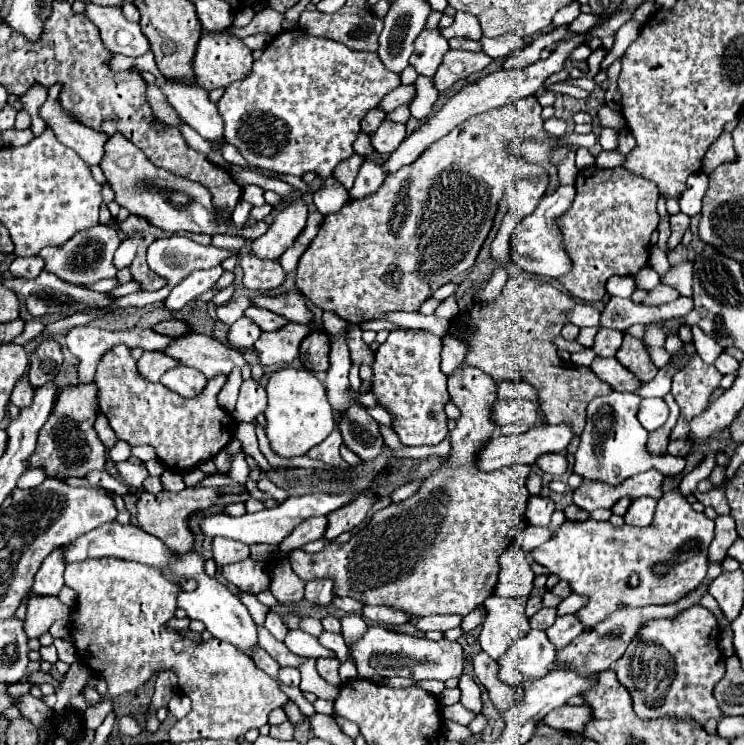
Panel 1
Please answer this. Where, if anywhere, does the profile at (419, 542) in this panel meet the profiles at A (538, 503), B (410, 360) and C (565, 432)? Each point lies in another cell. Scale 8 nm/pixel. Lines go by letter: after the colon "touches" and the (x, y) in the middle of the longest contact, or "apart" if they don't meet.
A: touches (526, 506)
B: touches (448, 389)
C: touches (499, 467)

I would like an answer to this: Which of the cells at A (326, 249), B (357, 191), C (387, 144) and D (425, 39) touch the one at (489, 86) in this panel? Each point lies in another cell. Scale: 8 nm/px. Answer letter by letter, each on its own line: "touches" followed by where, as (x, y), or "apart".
A: touches (459, 125)
B: touches (381, 170)
C: touches (398, 146)
D: apart

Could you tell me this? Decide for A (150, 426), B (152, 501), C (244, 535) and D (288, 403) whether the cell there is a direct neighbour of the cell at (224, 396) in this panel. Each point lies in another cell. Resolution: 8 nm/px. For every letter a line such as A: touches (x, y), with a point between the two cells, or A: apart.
A: touches (216, 398)
B: apart
C: apart
D: apart

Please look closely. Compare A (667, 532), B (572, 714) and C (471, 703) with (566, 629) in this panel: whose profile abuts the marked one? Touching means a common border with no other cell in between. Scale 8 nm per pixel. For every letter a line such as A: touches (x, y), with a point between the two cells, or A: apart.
A: touches (578, 621)
B: apart
C: apart

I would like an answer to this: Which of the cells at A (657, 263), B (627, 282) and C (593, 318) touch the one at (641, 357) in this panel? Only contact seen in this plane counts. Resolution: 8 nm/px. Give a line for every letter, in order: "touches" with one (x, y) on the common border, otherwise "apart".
A: apart
B: apart
C: apart

